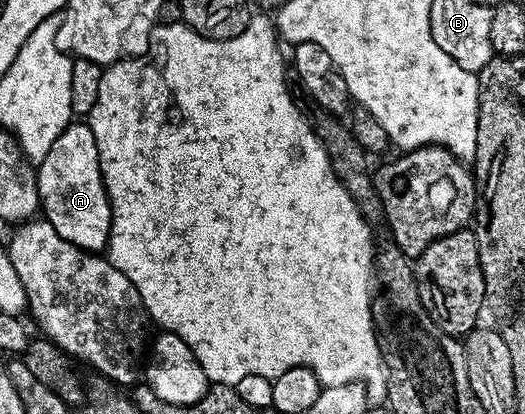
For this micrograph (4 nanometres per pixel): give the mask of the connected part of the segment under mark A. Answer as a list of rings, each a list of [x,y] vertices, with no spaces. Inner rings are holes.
[[[73,122],[58,134],[54,146],[50,146],[50,154],[38,162],[36,185],[43,219],[48,220],[66,242],[74,242],[74,246],[97,254],[107,249],[112,207],[100,169],[98,142],[94,142],[87,122]]]

